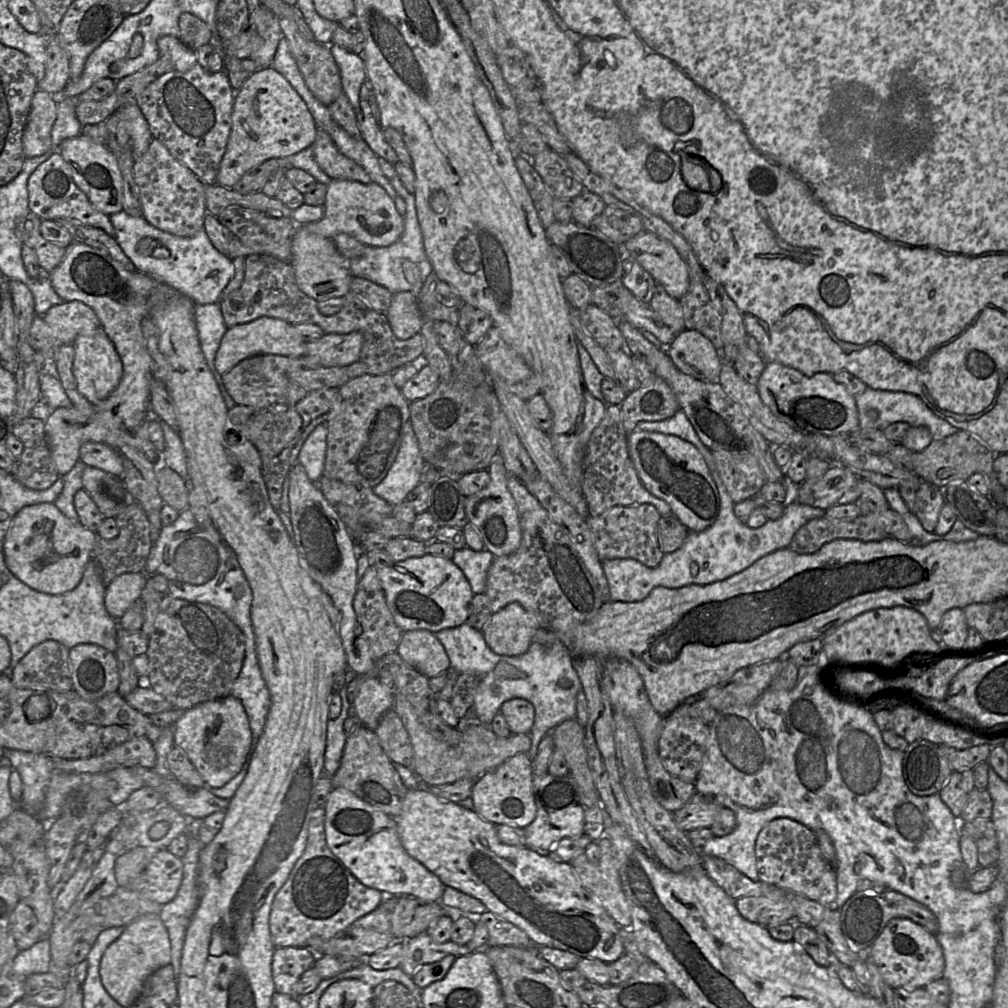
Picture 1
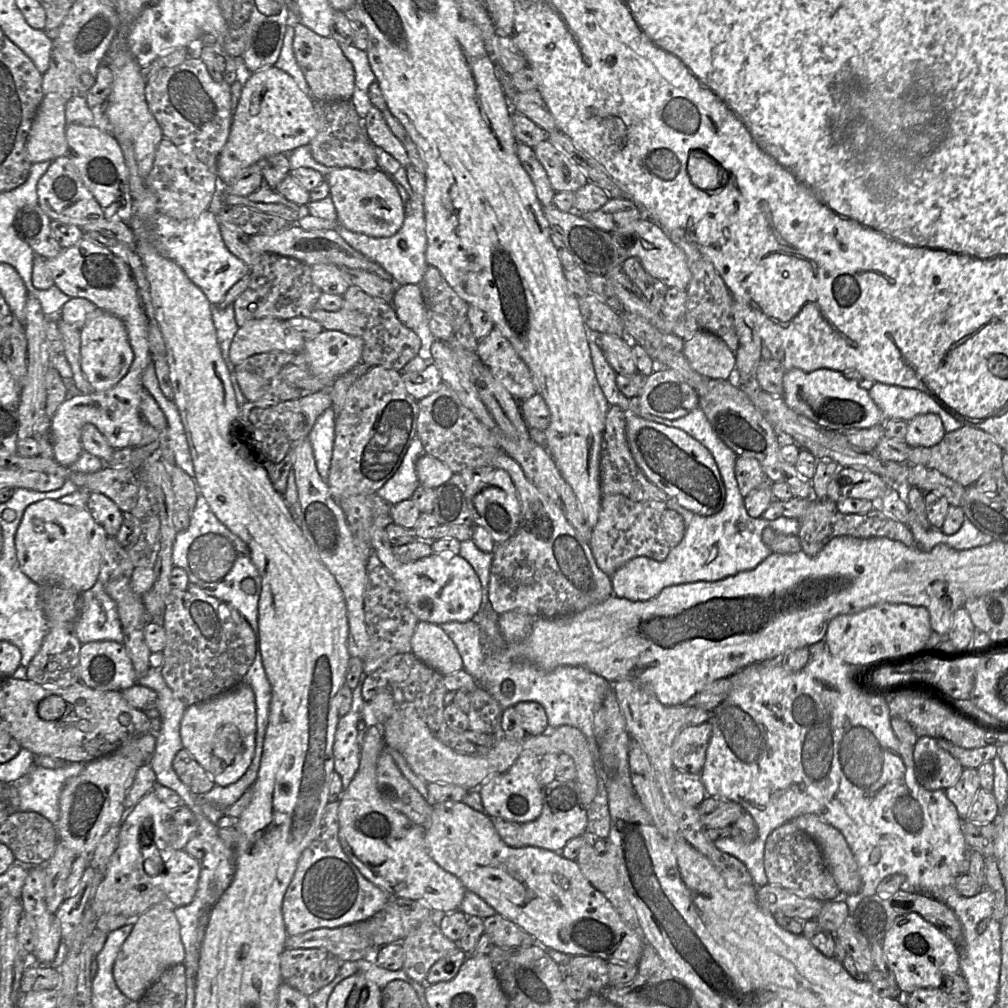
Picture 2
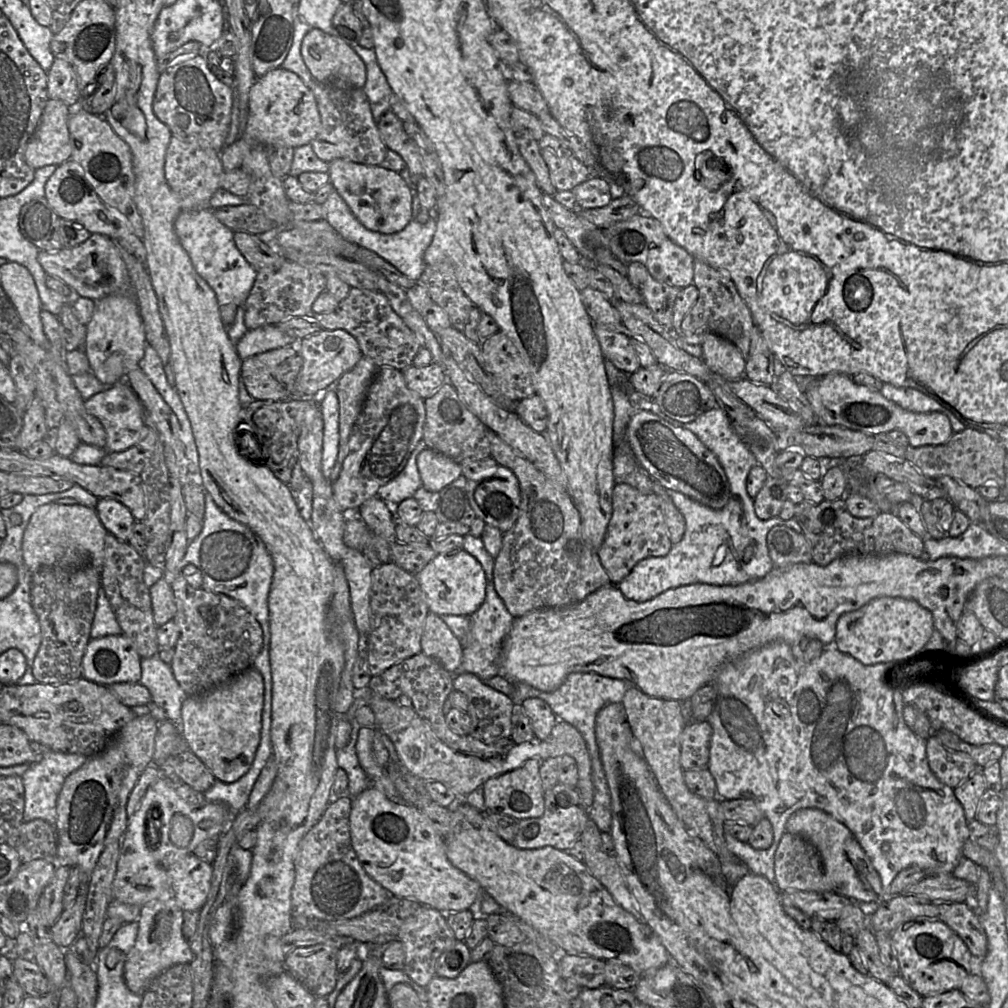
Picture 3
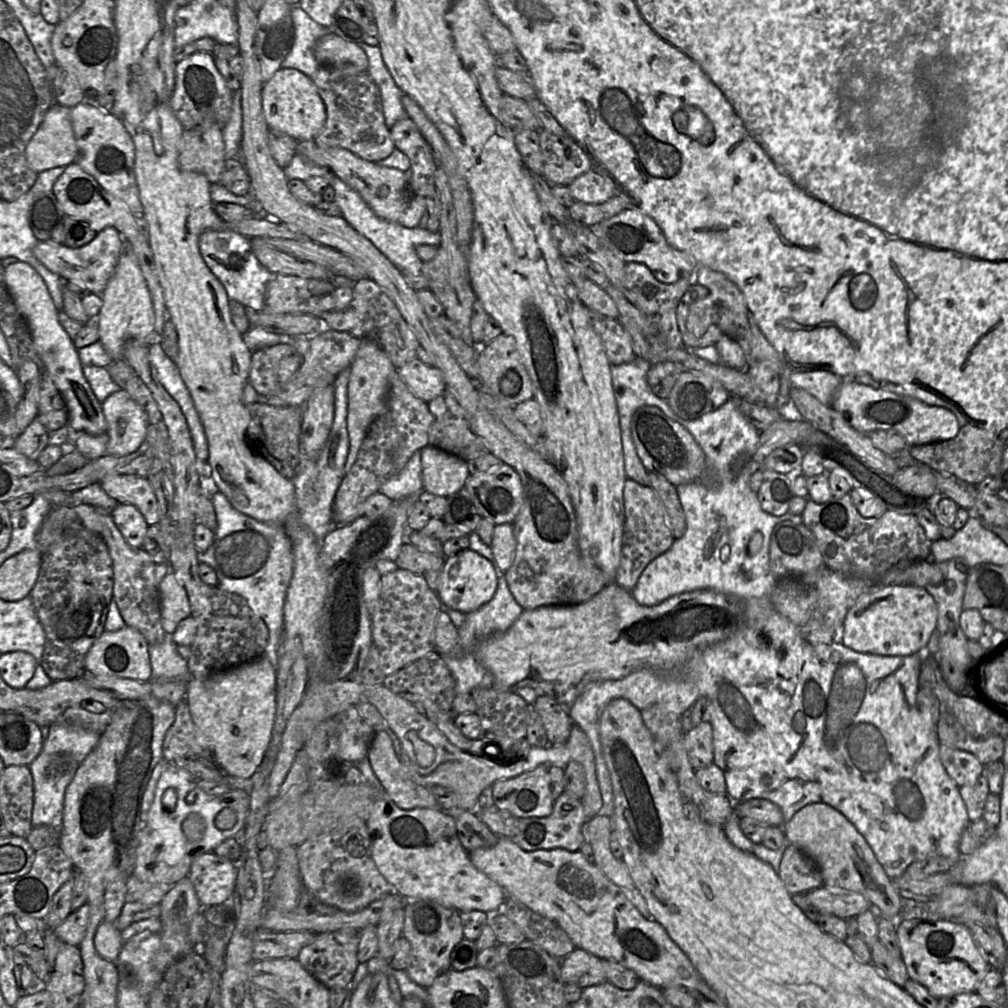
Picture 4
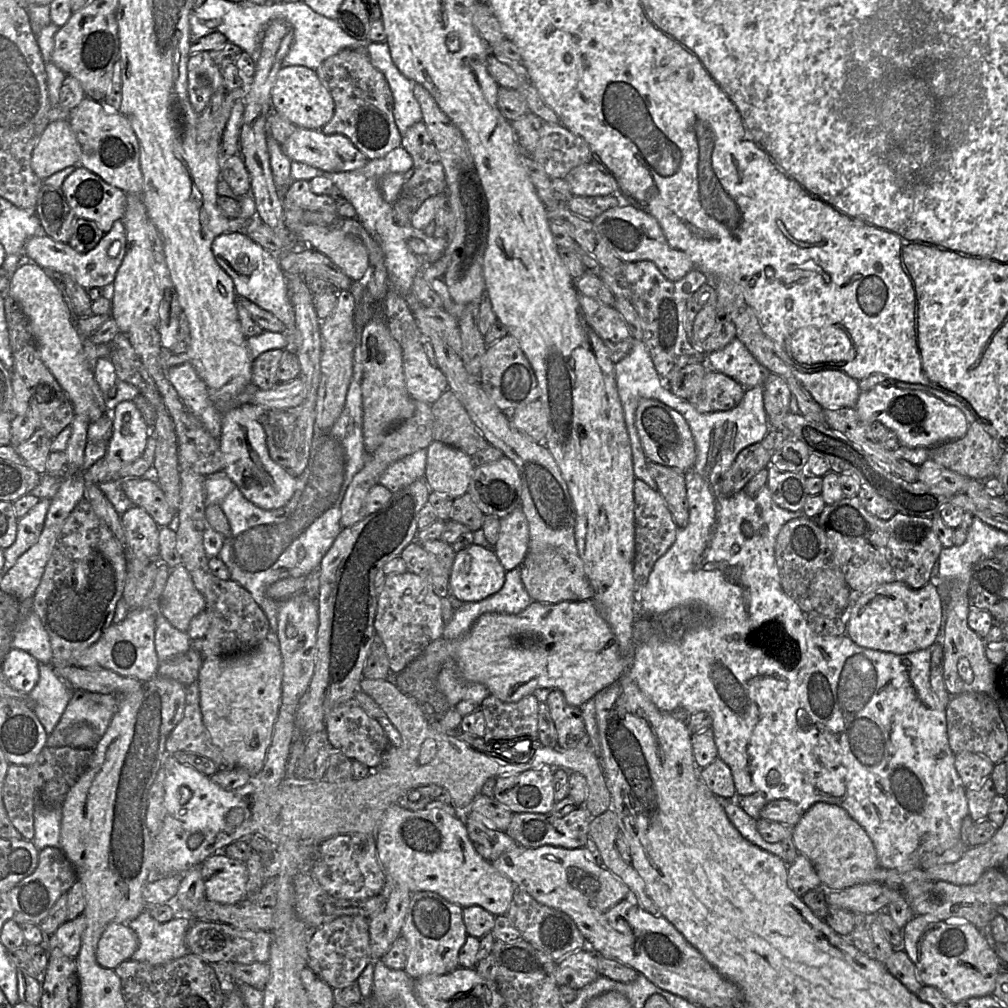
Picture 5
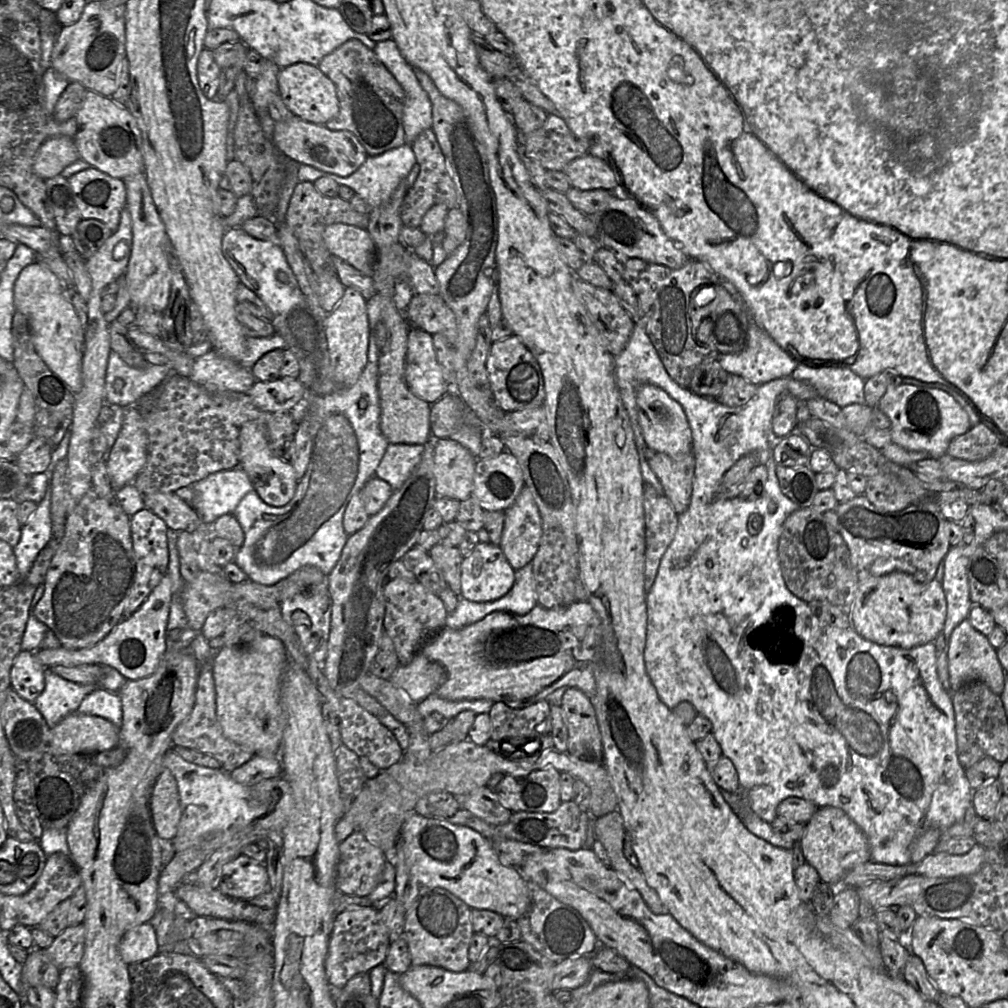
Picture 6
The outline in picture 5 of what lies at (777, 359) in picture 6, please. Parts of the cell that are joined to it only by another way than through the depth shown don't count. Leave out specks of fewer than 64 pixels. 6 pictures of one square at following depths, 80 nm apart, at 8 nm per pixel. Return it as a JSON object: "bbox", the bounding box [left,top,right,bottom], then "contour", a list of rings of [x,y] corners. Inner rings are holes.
{"bbox":[707,339,770,389],"contour":[[[738,339],[720,350],[707,353],[707,365],[710,369],[733,378],[745,389],[762,385],[770,373]]]}

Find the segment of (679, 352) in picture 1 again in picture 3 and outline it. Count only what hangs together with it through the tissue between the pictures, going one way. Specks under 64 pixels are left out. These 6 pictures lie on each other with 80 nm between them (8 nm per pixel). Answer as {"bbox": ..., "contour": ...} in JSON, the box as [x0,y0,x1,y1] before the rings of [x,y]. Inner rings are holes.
{"bbox":[701,333,744,379],"contour":[[[708,333],[701,348],[701,359],[711,371],[726,379],[744,377],[744,357],[732,342],[717,334]]]}

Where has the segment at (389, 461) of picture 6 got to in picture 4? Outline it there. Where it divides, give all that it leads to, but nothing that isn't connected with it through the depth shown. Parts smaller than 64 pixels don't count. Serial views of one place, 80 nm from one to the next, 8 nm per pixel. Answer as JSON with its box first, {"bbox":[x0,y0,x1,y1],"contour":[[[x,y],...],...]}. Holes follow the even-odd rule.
{"bbox":[379,449,423,501],"contour":[[[422,449],[417,450],[402,471],[387,480],[379,491],[393,501],[418,496],[423,490],[421,454]]]}

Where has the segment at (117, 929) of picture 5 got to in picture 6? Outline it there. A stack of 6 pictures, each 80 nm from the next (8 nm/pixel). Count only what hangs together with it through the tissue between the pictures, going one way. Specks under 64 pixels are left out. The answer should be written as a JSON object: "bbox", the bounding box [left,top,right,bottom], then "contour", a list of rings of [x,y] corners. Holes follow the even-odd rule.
{"bbox":[118,923,160,965],"contour":[[[150,923],[128,930],[123,935],[118,949],[122,960],[128,965],[151,959],[160,953],[156,932]]]}

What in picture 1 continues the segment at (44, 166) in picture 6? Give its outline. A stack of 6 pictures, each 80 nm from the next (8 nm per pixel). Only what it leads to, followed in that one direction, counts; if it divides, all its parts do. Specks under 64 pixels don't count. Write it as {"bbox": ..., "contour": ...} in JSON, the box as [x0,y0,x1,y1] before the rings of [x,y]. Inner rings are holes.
{"bbox":[23,88,57,158],"contour":[[[38,88],[32,98],[23,134],[23,148],[27,158],[40,156],[51,150],[51,131],[57,118],[57,107],[57,97]]]}

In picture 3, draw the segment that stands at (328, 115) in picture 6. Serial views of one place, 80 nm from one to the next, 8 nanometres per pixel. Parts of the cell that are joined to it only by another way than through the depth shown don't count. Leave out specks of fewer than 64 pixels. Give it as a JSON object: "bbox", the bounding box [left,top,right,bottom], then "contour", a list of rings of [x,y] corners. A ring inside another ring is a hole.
{"bbox":[220,67,321,171],"contour":[[[282,67],[270,70],[265,75],[256,78],[249,93],[249,115],[246,127],[242,134],[229,146],[224,146],[220,152],[220,159],[224,171],[241,168],[244,158],[255,146],[283,144],[293,148],[310,144],[321,128],[321,118],[313,92],[304,84],[294,72]]]}

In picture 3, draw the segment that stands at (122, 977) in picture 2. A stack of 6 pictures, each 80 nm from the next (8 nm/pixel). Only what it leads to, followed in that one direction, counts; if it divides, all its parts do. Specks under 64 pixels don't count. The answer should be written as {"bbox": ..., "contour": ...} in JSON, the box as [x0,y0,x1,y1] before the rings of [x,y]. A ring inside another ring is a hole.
{"bbox":[123,894,194,994],"contour":[[[172,894],[141,908],[135,944],[126,955],[123,970],[124,981],[133,993],[143,994],[150,983],[165,970],[177,964],[190,964],[194,959],[189,942],[183,935],[183,913],[184,910],[178,906]]]}

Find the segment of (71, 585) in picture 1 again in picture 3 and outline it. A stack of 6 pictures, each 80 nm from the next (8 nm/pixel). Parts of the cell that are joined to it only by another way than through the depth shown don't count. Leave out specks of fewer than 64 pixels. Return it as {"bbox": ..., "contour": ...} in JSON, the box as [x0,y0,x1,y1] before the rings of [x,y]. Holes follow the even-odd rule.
{"bbox":[24,502,107,574],"contour":[[[56,502],[41,505],[31,516],[24,531],[24,564],[33,574],[42,567],[80,566],[77,562],[87,557],[101,572],[106,534],[107,531],[94,508],[82,504],[64,505]]]}

